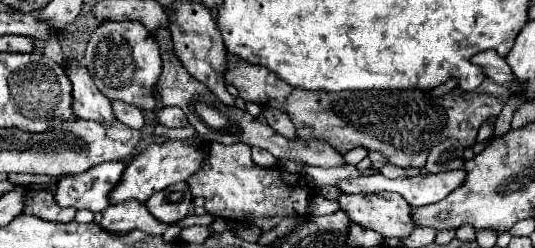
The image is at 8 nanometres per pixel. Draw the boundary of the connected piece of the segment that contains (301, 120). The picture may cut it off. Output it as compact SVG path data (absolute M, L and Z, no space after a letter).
M244 60L230 62L224 72L226 84L236 86L244 102L260 102L270 108L286 112L300 138L318 138L330 142L336 150L346 154L348 150L362 146L366 150L376 150L388 158L394 166L404 168L424 168L426 156L432 150L432 142L438 144L446 138L460 140L466 148L474 144L478 126L484 120L474 120L474 116L498 116L508 102L508 88L484 78L480 88L464 92L454 88L444 96L432 96L430 90L366 90L366 92L324 92L324 90L300 90L288 86L284 80L276 78L264 66L254 66Z

